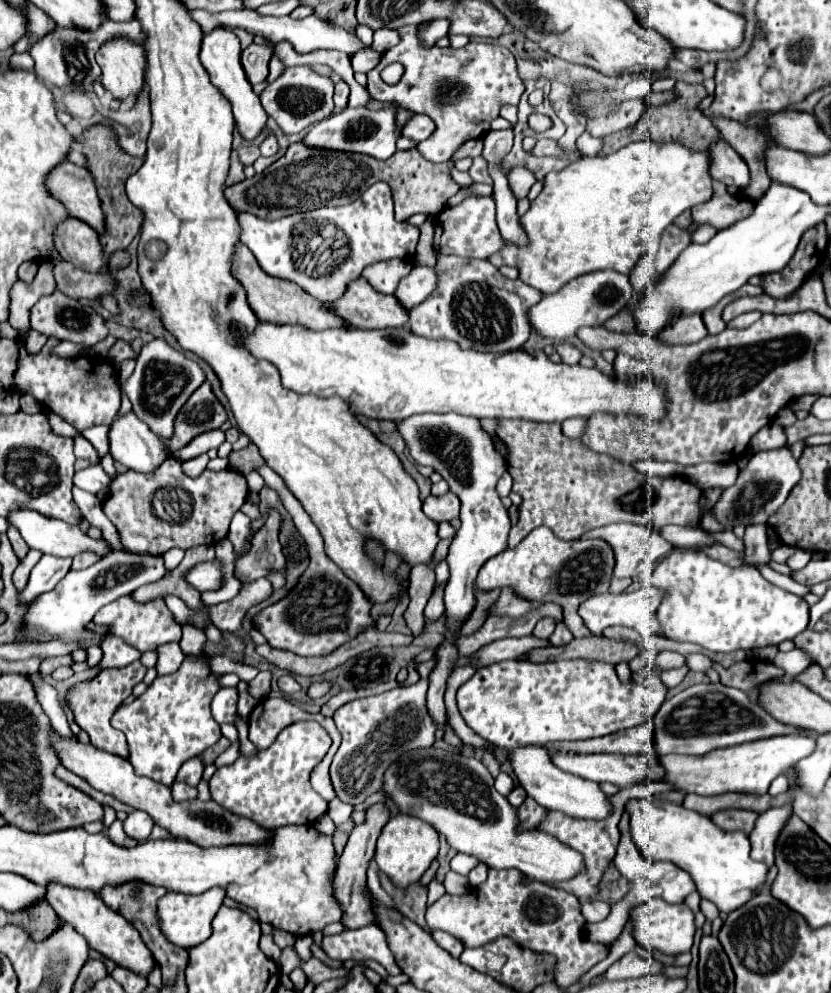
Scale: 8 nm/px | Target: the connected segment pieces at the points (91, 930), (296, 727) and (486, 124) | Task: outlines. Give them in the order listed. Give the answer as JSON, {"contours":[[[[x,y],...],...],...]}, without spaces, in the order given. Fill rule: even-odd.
{"contours":[[[[50,882],[46,886],[46,900],[54,908],[54,912],[64,922],[72,924],[74,930],[88,940],[90,948],[98,950],[102,956],[114,960],[116,964],[120,964],[124,968],[132,968],[132,972],[142,974],[142,976],[146,976],[152,970],[154,958],[152,958],[150,950],[146,948],[146,944],[142,942],[142,938],[136,932],[136,928],[122,914],[110,910],[96,892],[70,888],[70,886],[62,886],[62,884]]],[[[294,722],[278,734],[276,742],[270,748],[258,750],[250,758],[240,756],[234,764],[218,768],[216,774],[210,778],[210,784],[214,784],[210,788],[212,800],[218,802],[220,806],[228,808],[230,812],[236,812],[238,816],[258,822],[264,828],[280,828],[280,826],[288,826],[288,824],[314,824],[322,814],[328,812],[328,802],[324,798],[320,798],[320,794],[310,786],[310,772],[326,756],[330,744],[332,744],[330,736],[328,736],[328,732],[324,732],[324,728],[320,728],[320,724]]],[[[418,26],[398,28],[400,42],[386,50],[374,70],[368,72],[368,92],[374,100],[394,102],[412,112],[430,116],[436,122],[432,138],[418,144],[420,154],[430,162],[448,162],[460,144],[470,138],[484,138],[490,130],[490,122],[500,116],[500,108],[506,104],[516,106],[524,92],[524,82],[516,76],[516,60],[508,48],[488,42],[470,42],[462,48],[438,48],[422,46]],[[392,62],[404,64],[406,72],[396,86],[382,82],[380,72]]]]}

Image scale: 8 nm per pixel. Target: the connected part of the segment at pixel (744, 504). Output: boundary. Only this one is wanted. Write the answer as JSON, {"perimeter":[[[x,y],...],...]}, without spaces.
{"perimeter":[[[788,448],[756,452],[746,464],[746,468],[740,470],[736,484],[722,490],[722,496],[712,506],[710,512],[724,526],[724,530],[732,530],[738,524],[742,526],[766,524],[768,518],[776,514],[778,508],[784,504],[786,496],[790,494],[790,490],[798,480],[800,480],[800,468]]]}

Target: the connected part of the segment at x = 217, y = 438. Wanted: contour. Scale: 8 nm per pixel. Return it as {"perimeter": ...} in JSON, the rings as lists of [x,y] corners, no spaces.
{"perimeter":[[[212,430],[212,432],[196,436],[192,442],[188,442],[184,448],[180,448],[178,452],[174,452],[172,456],[176,460],[184,462],[184,460],[196,458],[196,456],[200,456],[200,454],[212,450],[212,448],[218,448],[222,442],[224,442],[224,432],[222,430]]]}

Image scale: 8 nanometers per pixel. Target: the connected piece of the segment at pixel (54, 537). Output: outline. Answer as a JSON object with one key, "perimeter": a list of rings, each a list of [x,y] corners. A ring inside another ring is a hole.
{"perimeter":[[[16,510],[10,516],[10,522],[20,530],[22,538],[28,542],[30,548],[40,550],[42,554],[54,554],[54,556],[64,556],[64,558],[74,558],[80,552],[94,552],[96,556],[106,556],[108,552],[112,552],[112,548],[106,544],[104,538],[94,540],[88,534],[84,534],[78,526],[70,526],[66,522],[60,520],[52,520],[52,518],[44,518],[38,512],[32,510]]]}

